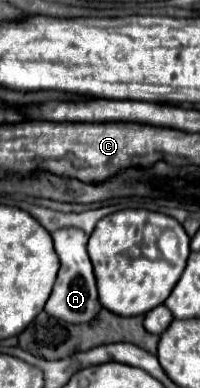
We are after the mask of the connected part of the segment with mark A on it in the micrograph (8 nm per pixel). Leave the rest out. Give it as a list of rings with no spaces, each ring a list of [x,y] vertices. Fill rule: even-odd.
[[[57,229],[51,237],[55,243],[55,251],[61,259],[61,269],[59,269],[53,293],[51,293],[49,301],[45,303],[45,311],[51,317],[57,317],[57,319],[63,319],[69,323],[87,323],[101,309],[97,285],[95,285],[95,275],[93,275],[93,265],[87,255],[89,235],[81,233],[81,229]]]

